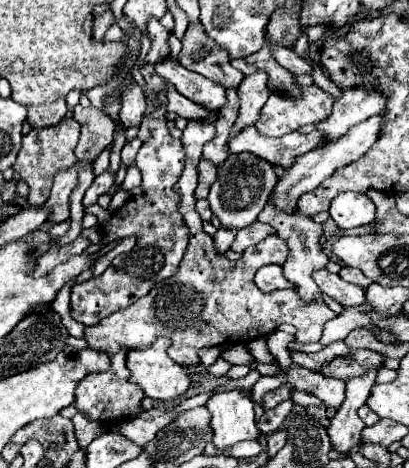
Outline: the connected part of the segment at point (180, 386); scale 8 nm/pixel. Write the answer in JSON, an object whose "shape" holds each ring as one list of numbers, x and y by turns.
{"shape":[[159,337,151,347,147,347,147,349,135,349,135,351,127,353,127,367,131,371,131,381,137,383,145,391,145,395,151,397,151,399,159,399,159,401,177,399,191,385,191,371,185,365,175,363,167,355,167,347,169,345,171,345,171,341,167,337]]}

